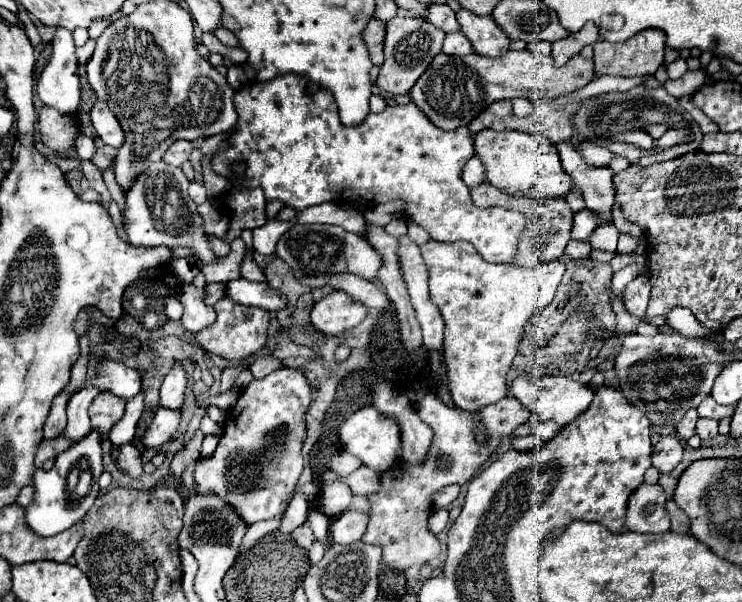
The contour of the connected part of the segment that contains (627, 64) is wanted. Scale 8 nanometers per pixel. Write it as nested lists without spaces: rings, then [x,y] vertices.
[[[644,29],[624,43],[608,43],[608,41],[600,39],[596,43],[592,43],[596,73],[614,75],[614,77],[652,75],[664,61],[664,41],[666,41],[666,33],[660,29]]]

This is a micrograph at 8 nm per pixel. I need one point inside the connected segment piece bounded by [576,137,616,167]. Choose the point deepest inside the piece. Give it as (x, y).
(600, 156)

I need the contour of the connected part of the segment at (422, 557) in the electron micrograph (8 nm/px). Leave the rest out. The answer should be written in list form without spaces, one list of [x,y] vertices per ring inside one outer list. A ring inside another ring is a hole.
[[[428,393],[418,403],[418,415],[434,431],[428,457],[424,457],[424,461],[416,465],[406,465],[406,461],[396,463],[396,467],[380,475],[380,489],[372,495],[366,495],[370,503],[370,519],[362,541],[370,545],[380,545],[380,567],[384,571],[394,573],[402,573],[416,565],[428,565],[436,557],[440,557],[442,545],[438,537],[428,529],[428,517],[432,513],[432,495],[444,485],[470,481],[476,471],[490,459],[502,439],[510,437],[518,425],[530,419],[530,411],[510,395],[470,413],[460,407],[450,407],[438,395]],[[478,425],[482,425],[486,433],[484,441],[476,441]]]

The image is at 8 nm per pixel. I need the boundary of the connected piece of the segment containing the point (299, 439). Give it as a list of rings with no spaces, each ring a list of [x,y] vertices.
[[[280,367],[244,387],[236,405],[226,415],[224,433],[214,455],[196,461],[194,479],[200,495],[212,493],[226,501],[248,525],[282,517],[302,473],[304,417],[310,401],[312,387],[300,369]]]

